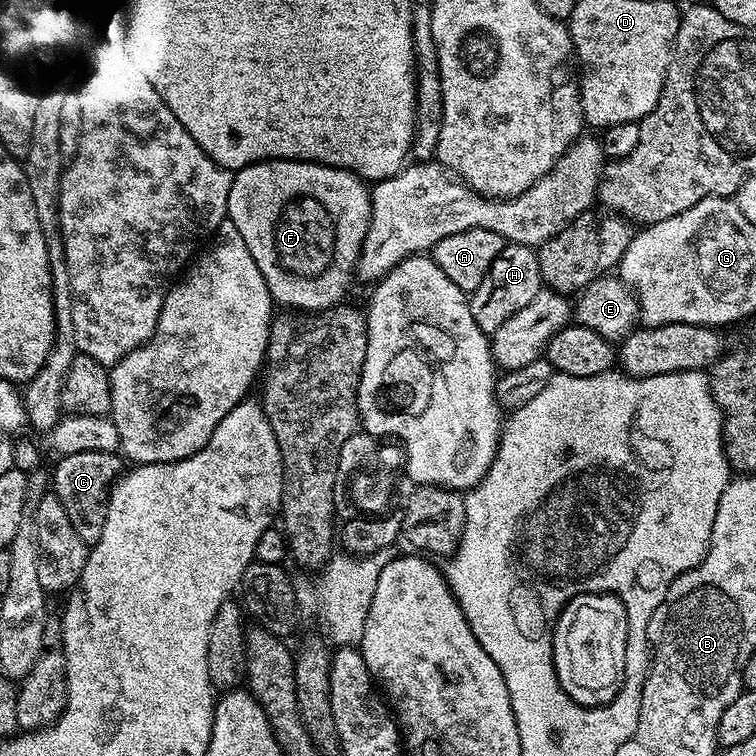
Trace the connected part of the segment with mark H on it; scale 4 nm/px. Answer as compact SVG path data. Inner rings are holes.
M505 243L502 254L490 262L490 270L486 270L486 278L482 278L482 286L470 294L468 305L474 314L474 322L485 334L491 334L506 322L506 318L514 318L518 310L530 306L534 302L534 294L542 287L540 267L536 257L537 249L525 244Z

